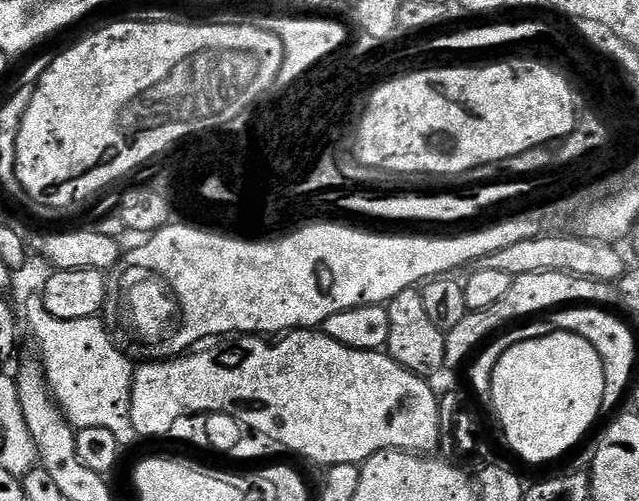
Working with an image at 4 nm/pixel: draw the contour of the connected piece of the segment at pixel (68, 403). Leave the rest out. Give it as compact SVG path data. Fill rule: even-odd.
M34 297L26 303L24 319L30 322L30 331L38 342L37 354L46 371L46 380L50 383L50 391L54 400L62 407L72 426L78 431L84 429L108 429L108 433L116 436L116 441L123 449L130 449L140 439L136 425L132 425L132 387L134 385L135 364L129 355L125 355L114 343L101 318L77 319L64 321L60 317L52 317L40 297Z

